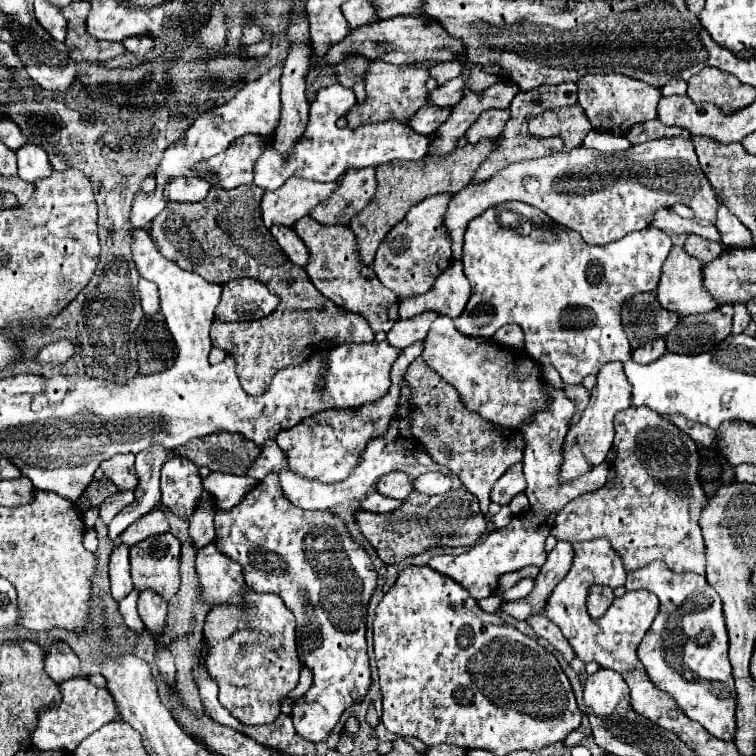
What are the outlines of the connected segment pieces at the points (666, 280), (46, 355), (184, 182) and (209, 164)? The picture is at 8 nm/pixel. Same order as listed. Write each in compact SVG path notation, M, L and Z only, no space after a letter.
M672 247L670 255L666 257L666 263L662 265L662 277L658 283L658 301L664 309L674 311L680 317L718 309L718 303L714 303L714 297L706 291L702 283L702 263L698 263L698 259L688 255L684 247Z
M56 341L56 343L44 347L44 349L38 353L38 361L40 361L40 363L60 365L60 363L64 363L74 351L76 351L76 347L72 347L70 341Z
M176 179L168 187L168 199L180 203L196 203L206 197L208 189L210 185L204 179Z
M244 135L236 139L224 153L198 163L198 171L212 169L218 175L216 185L222 189L234 189L238 185L252 183L252 167L260 157L262 149L268 145L268 137Z

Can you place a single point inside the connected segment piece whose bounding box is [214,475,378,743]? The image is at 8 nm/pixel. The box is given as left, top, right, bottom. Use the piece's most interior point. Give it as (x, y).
(307, 557)

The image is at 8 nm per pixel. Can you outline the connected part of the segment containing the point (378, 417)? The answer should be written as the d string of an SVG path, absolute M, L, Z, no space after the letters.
M424 339L418 343L412 343L410 347L400 349L400 355L394 361L394 369L390 373L392 385L382 399L378 399L374 403L366 403L364 407L360 407L356 411L338 411L338 409L322 411L316 417L306 419L302 423L298 423L296 427L278 433L276 443L286 453L290 469L298 471L300 475L314 477L322 483L348 479L352 475L354 467L358 465L358 455L362 455L362 451L366 449L366 443L370 443L370 439L374 439L374 435L384 435L390 429L394 411L398 409L398 403L400 403L400 389L402 389L402 379L404 379L406 367L422 351L424 351Z

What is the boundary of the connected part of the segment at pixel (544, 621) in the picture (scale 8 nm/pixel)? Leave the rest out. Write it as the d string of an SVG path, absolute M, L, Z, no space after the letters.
M532 615L530 619L528 619L528 623L532 625L532 629L536 631L536 635L538 637L544 637L550 645L554 645L562 655L564 655L564 659L570 663L576 655L572 655L572 647L570 647L570 643L564 639L564 635L562 635L562 631L546 617L546 615Z

